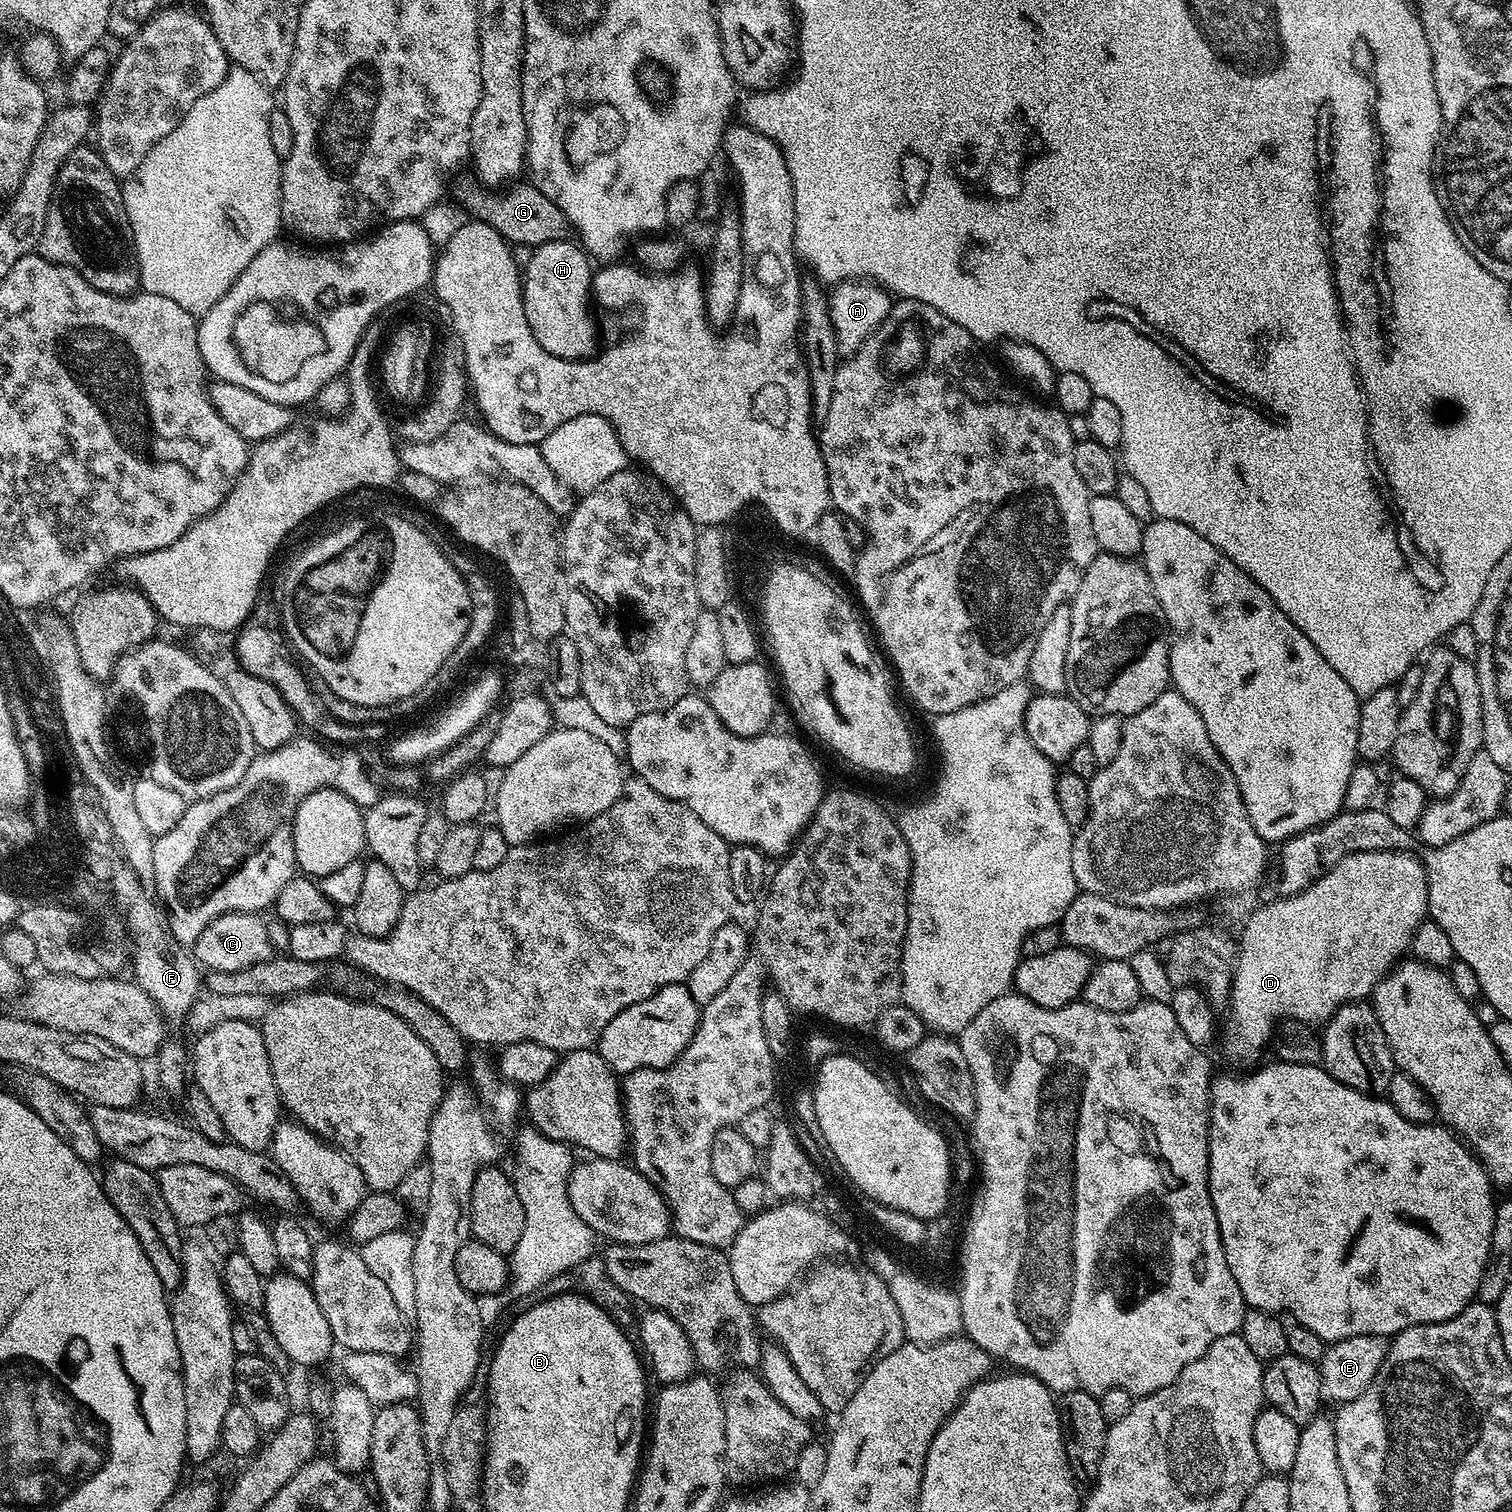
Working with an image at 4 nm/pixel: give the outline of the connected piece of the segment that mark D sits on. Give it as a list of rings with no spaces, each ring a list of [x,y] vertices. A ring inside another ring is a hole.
[[[1408,850],[1355,852],[1342,858],[1306,890],[1275,899],[1254,909],[1238,935],[1230,997],[1232,1013],[1224,1036],[1224,1044],[1236,1060],[1258,1059],[1276,1020],[1283,1016],[1300,1024],[1324,1026],[1343,1004],[1371,997],[1411,949],[1412,936],[1428,916],[1428,879],[1423,859],[1411,856]]]

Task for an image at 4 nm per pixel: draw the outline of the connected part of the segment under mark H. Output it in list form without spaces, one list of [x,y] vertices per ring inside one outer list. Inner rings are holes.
[[[569,239],[540,244],[529,256],[521,279],[528,329],[548,354],[563,360],[589,359],[595,353],[598,336],[589,308],[594,273],[591,259],[581,245]]]

